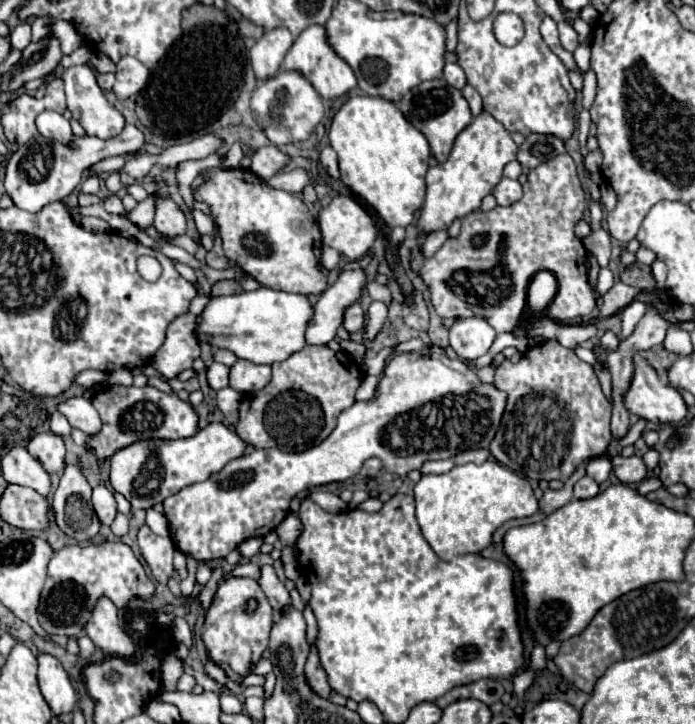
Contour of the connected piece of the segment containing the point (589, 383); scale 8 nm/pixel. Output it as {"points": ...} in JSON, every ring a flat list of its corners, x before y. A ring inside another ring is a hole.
{"points":[[546,341,542,345,530,347,518,363,512,363,510,359,506,359,496,369,494,387,508,395,508,403,502,415,500,429,496,431,490,443,490,453,512,471,534,481,540,481,540,479,566,481,574,473,578,463,590,457,602,455,606,451,612,439,610,403,600,389,594,369,582,359,578,359,574,351,564,349,558,341]]}

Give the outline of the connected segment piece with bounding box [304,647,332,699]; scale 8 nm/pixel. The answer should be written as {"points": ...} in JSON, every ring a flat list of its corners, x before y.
{"points":[[314,647,310,649,310,655,308,655,308,661,306,661,306,667,304,667,304,675,306,675,308,687,310,687,316,695,320,695,320,697,324,697,324,699,330,699,330,691,332,691,332,689,330,689,330,685,328,685,328,681,326,681,324,669,320,669,318,653,316,653]]}

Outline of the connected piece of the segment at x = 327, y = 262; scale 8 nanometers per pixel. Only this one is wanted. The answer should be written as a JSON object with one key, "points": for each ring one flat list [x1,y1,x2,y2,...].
{"points":[[324,247,322,249,322,265,330,271,334,271,338,267,338,261,340,261,340,253,332,247]]}

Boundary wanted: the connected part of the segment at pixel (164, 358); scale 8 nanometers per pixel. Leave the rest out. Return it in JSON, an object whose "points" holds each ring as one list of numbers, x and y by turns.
{"points":[[184,315,176,317,176,321,172,321,172,325,168,327,166,341,150,363,164,379,176,379,178,373,190,369,192,361,200,355,200,345,192,333,194,325,196,317]]}

